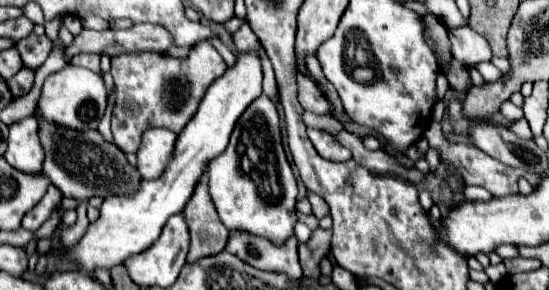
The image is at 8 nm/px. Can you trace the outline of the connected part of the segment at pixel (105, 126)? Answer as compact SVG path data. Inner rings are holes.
M113 89L111 94L108 97L108 103L107 103L105 113L102 119L100 119L100 123L98 125L99 132L103 135L106 141L110 143L114 143L113 135L111 132L111 117L114 108L114 103L115 103L115 93Z

